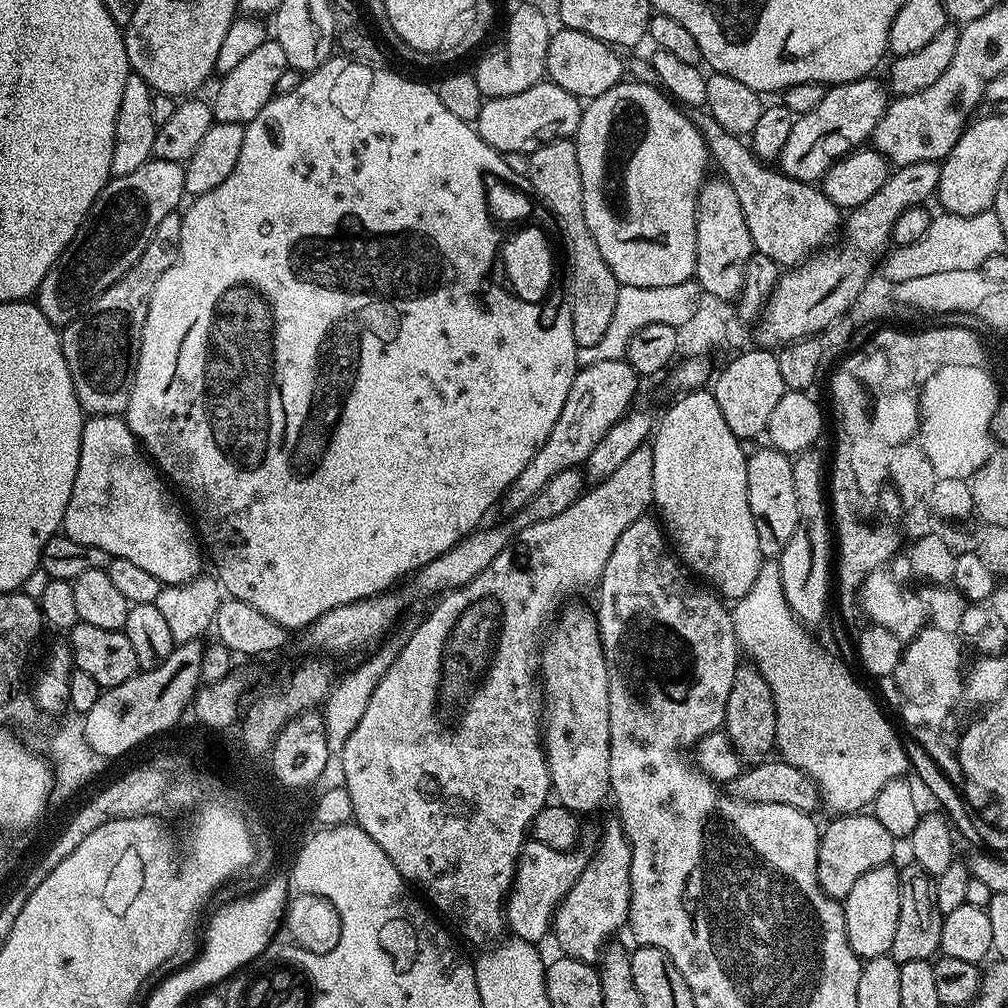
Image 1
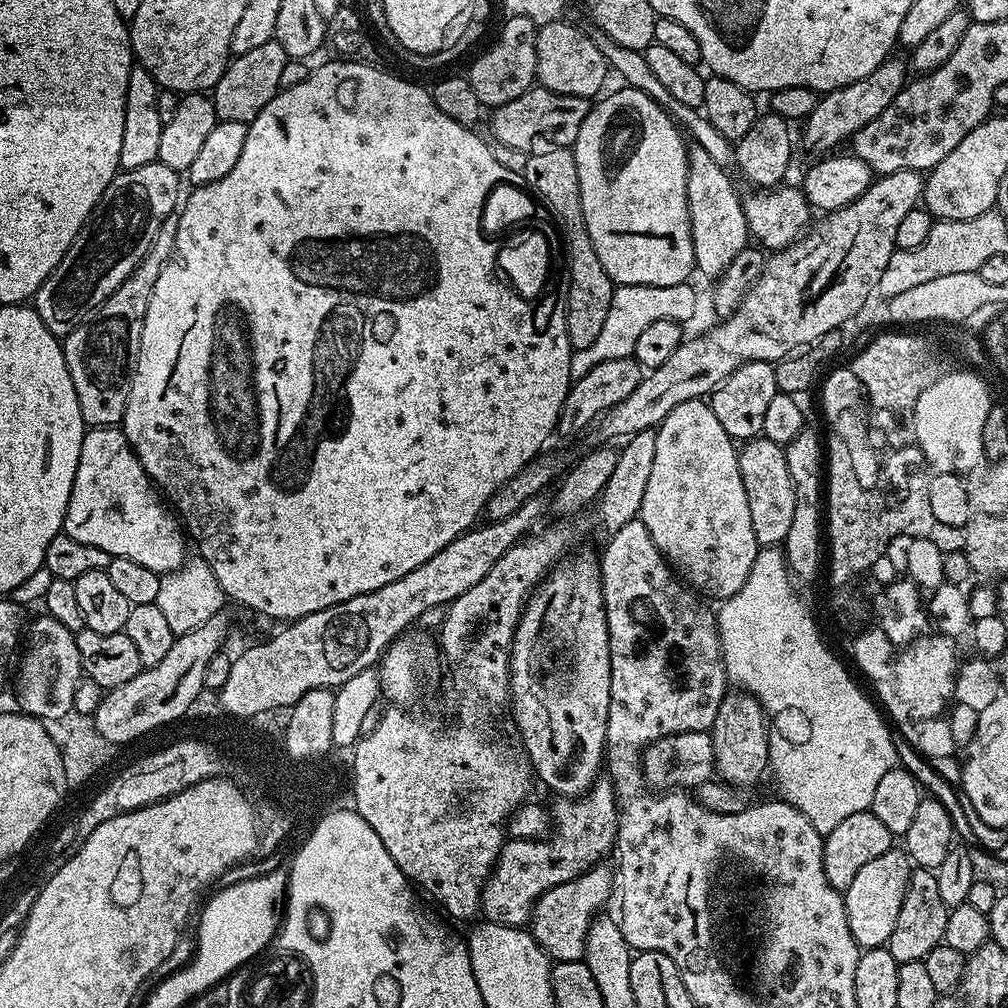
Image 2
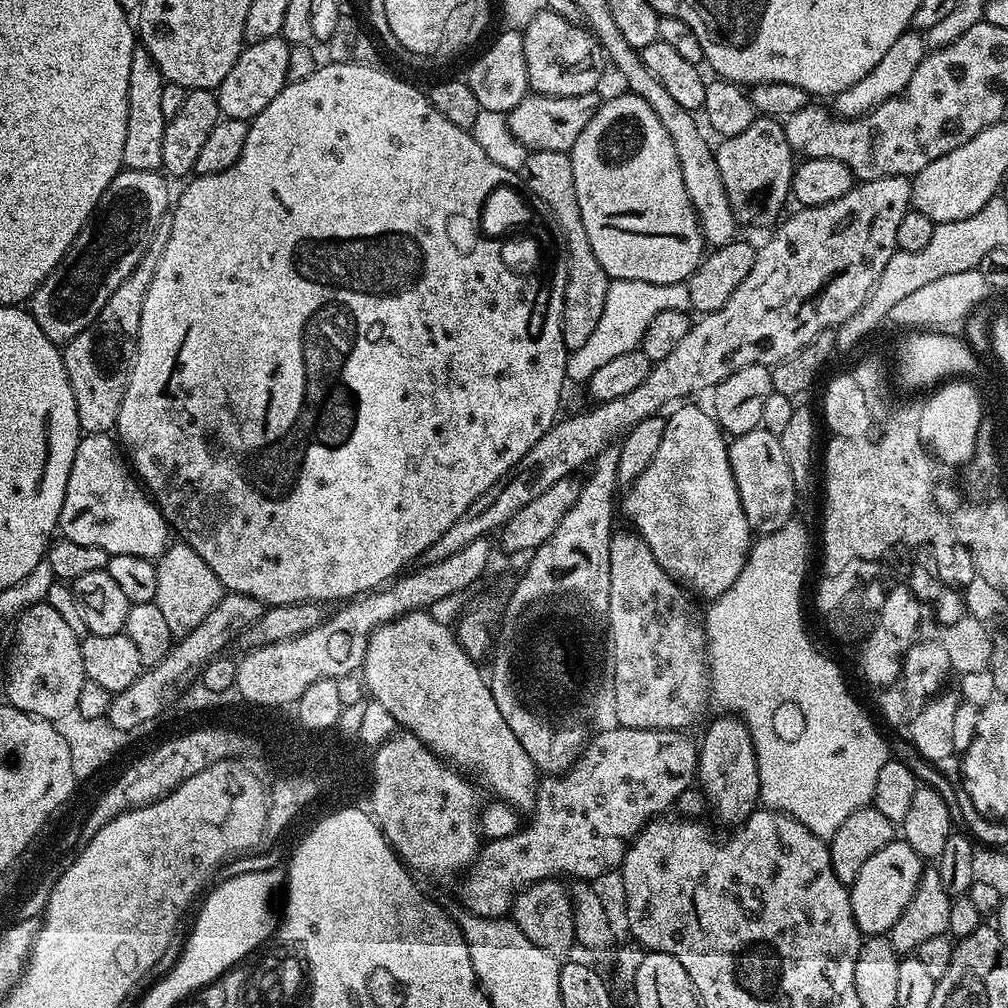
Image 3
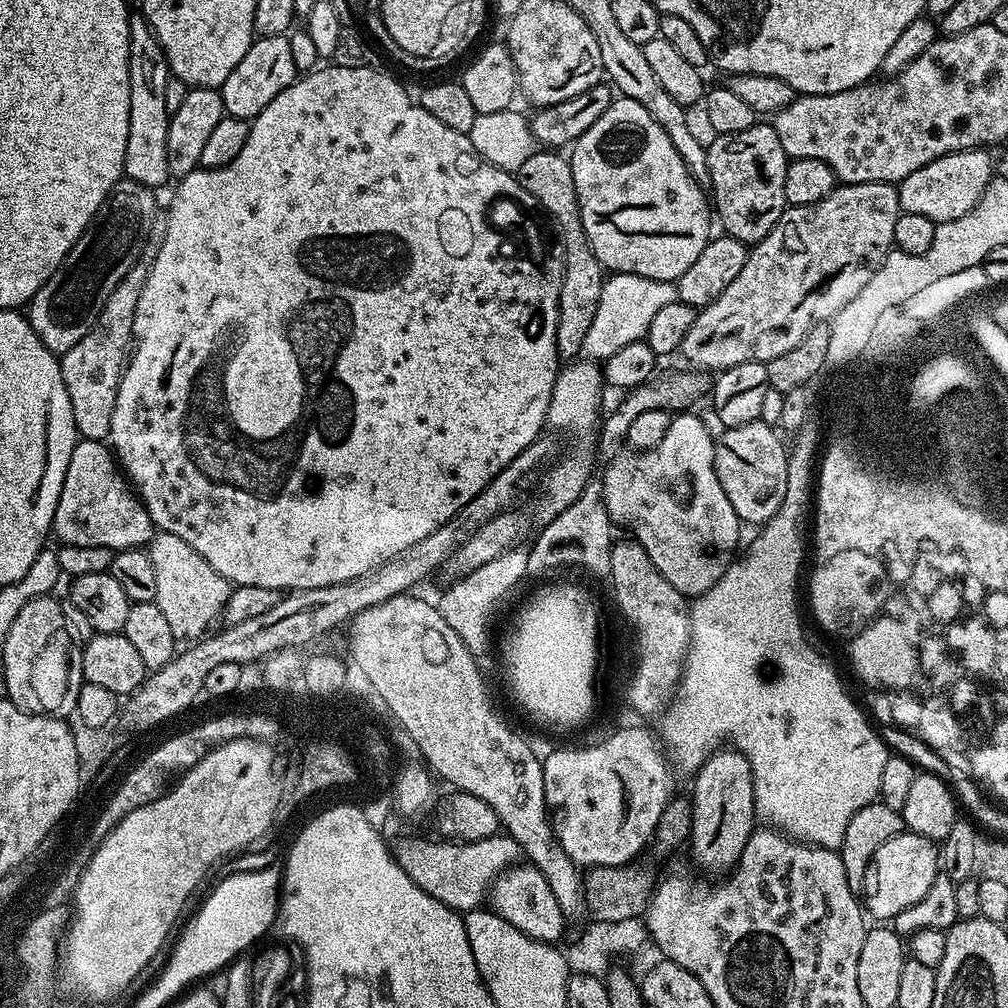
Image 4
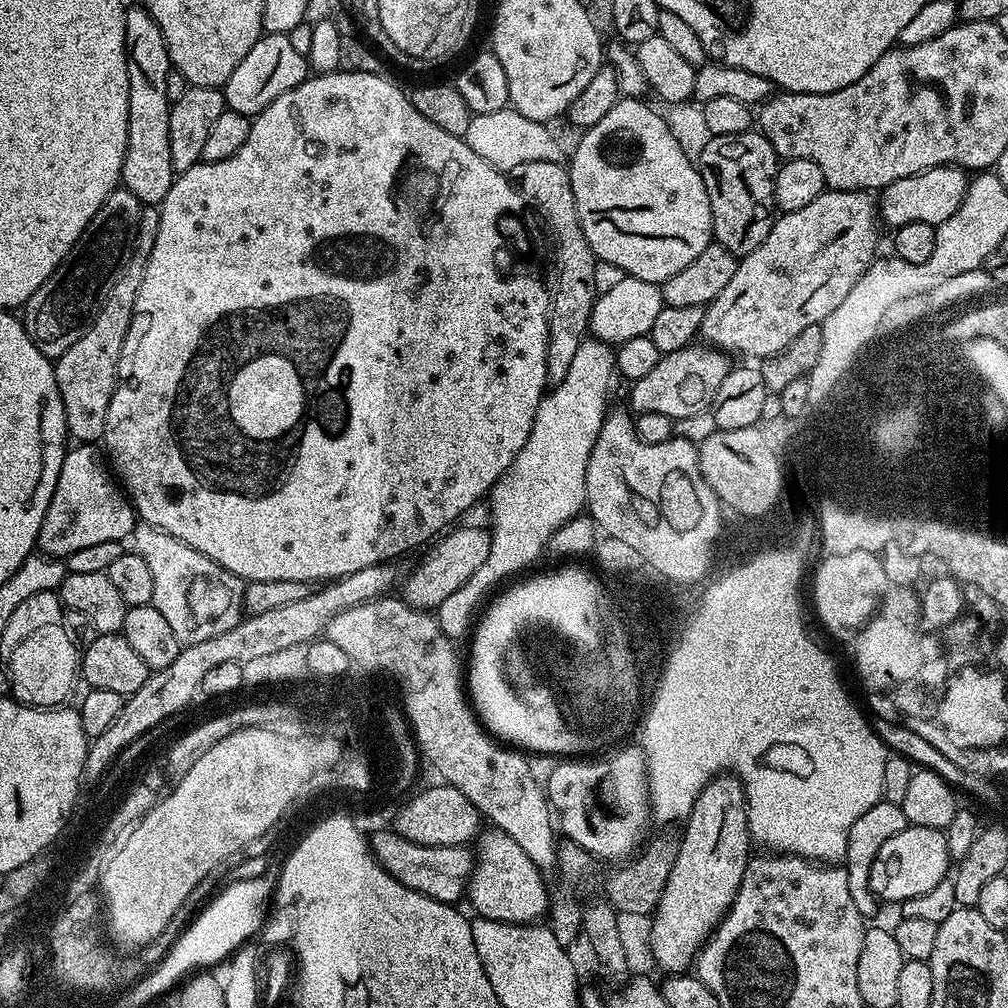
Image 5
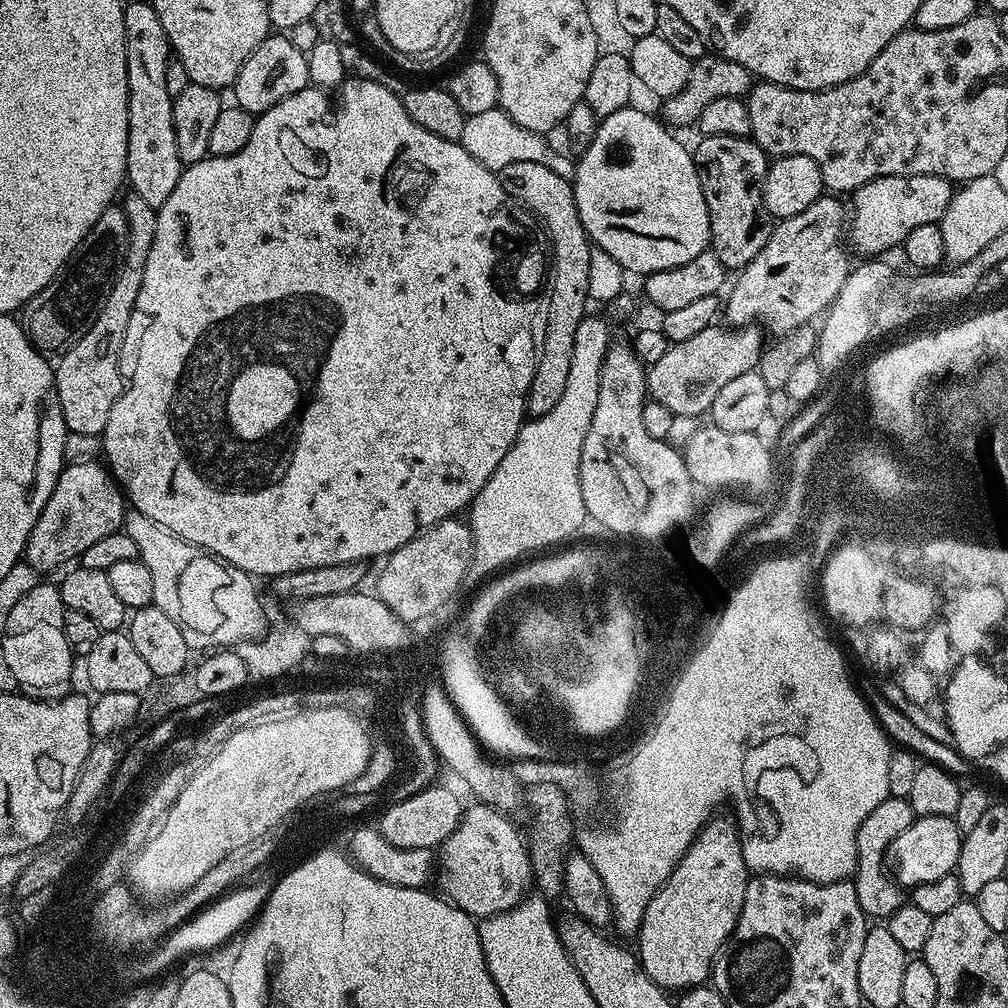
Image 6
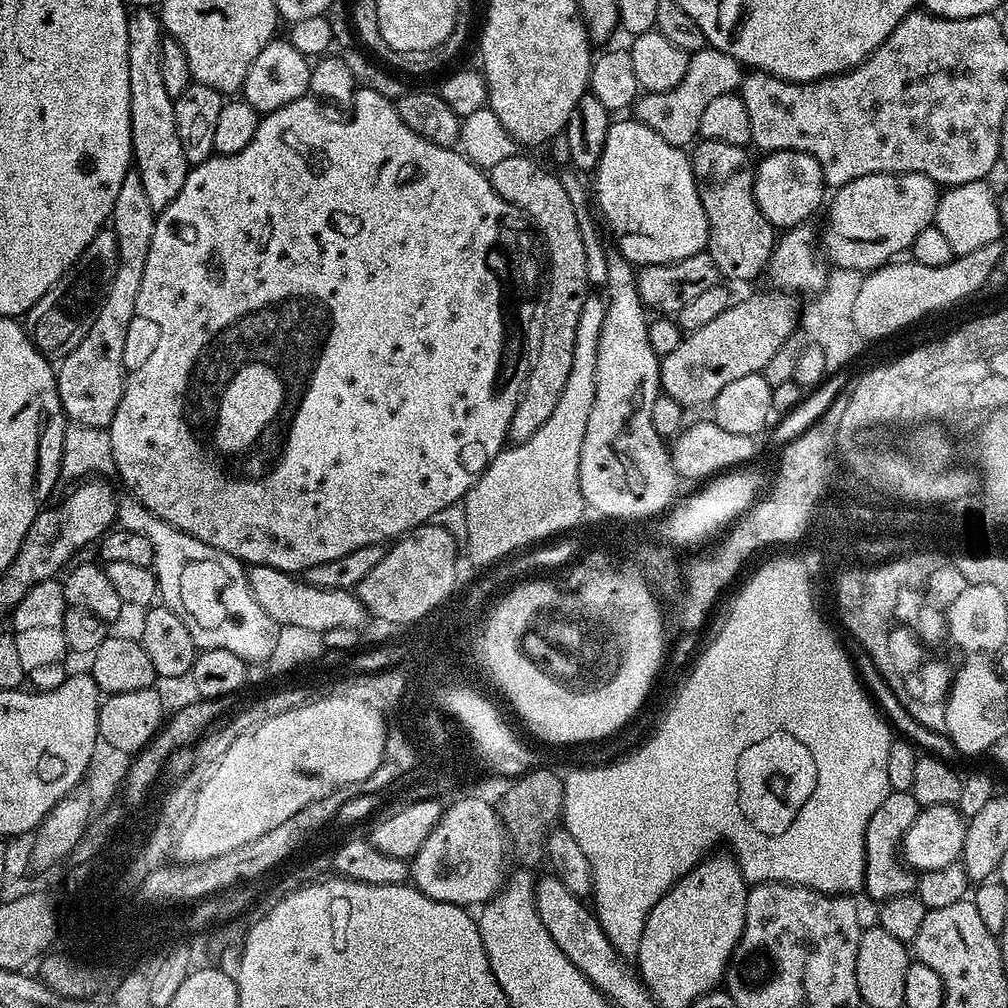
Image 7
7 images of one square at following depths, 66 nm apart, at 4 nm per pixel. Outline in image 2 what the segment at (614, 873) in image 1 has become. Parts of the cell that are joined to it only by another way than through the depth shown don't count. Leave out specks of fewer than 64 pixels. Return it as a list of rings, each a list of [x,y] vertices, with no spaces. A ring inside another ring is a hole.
[[[601,862],[581,876],[575,876],[570,882],[546,890],[546,894],[542,894],[542,898],[538,898],[532,908],[530,931],[553,961],[583,960],[586,934],[592,921],[603,909],[600,907],[614,896],[614,872],[606,865]]]

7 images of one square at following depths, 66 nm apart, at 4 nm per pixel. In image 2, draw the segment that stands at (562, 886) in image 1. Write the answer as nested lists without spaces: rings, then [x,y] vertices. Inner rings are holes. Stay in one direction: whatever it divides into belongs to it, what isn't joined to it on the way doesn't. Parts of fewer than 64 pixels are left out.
[[[597,779],[583,796],[556,798],[553,801],[550,804],[554,825],[554,835],[551,838],[512,838],[500,851],[500,856],[492,867],[492,875],[480,890],[480,912],[485,921],[505,924],[511,928],[527,925],[532,918],[532,908],[538,898],[546,894],[546,890],[570,882],[575,876],[581,876],[601,863],[607,852],[609,855],[615,849],[620,826],[620,804],[611,779]]]

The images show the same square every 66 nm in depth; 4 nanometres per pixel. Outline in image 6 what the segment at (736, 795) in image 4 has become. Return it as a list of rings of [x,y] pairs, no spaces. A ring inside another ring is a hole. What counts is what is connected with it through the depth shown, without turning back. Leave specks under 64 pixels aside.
[[[713,815],[696,835],[684,857],[677,862],[670,878],[657,890],[654,898],[650,898],[640,923],[640,964],[657,986],[672,994],[679,994],[685,988],[697,988],[711,977],[712,963],[732,936],[732,931],[736,929],[736,923],[742,914],[750,873],[746,858],[742,854],[740,830],[736,827],[735,819],[731,815],[720,815]]]

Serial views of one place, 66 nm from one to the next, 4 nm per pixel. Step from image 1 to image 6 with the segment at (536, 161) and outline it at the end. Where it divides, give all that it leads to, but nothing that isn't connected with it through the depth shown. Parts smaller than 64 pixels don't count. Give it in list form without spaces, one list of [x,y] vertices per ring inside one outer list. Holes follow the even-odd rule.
[[[513,162],[504,168],[500,185],[513,201],[521,200],[526,207],[536,208],[537,214],[544,216],[545,230],[552,232],[552,313],[544,320],[544,341],[540,344],[526,409],[527,415],[535,418],[550,411],[566,390],[570,361],[574,359],[574,330],[578,330],[578,322],[585,318],[584,307],[590,304],[587,287],[592,244],[580,221],[572,184],[554,174],[550,166],[541,166],[539,162]]]

